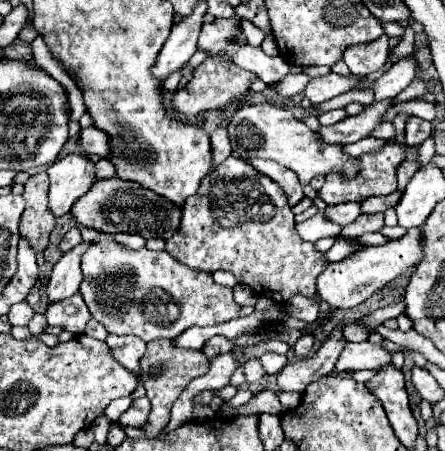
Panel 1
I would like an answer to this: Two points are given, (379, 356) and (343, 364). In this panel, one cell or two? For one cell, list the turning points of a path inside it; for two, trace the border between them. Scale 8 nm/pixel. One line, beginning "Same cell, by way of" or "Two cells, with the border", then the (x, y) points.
Same cell, by way of (361, 358)

